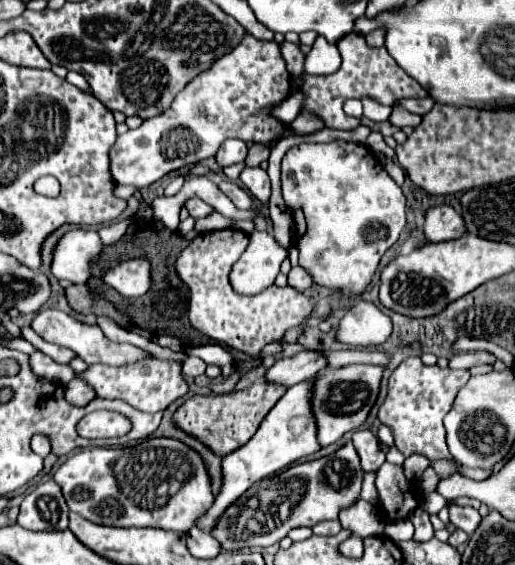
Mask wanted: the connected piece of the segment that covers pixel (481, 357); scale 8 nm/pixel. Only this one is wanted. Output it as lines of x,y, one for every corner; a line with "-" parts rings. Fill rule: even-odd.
466,351
466,353
452,355
452,359
448,361
448,367
452,367
452,369
470,369
474,365
494,363
494,361
496,361
496,357
492,353
486,353
486,351

